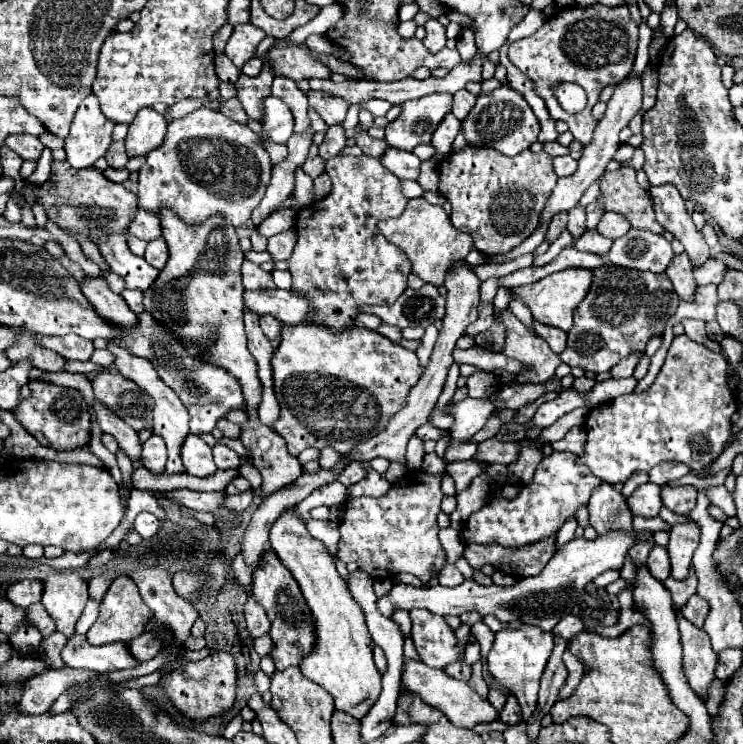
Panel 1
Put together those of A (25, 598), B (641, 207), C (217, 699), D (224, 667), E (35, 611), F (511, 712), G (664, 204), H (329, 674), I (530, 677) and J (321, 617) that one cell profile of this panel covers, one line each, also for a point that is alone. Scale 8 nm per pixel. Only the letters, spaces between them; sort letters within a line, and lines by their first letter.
A
B
C D
E
F
G
H J
I

